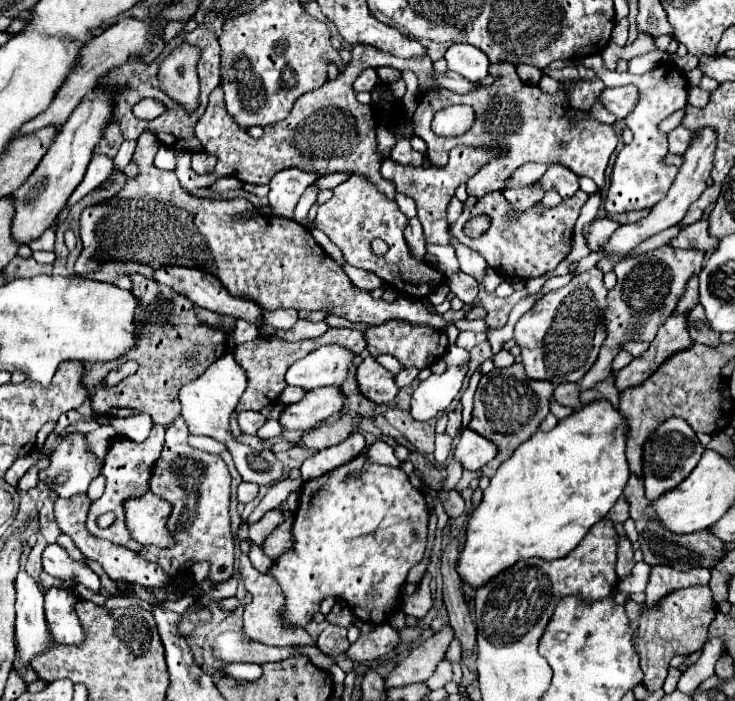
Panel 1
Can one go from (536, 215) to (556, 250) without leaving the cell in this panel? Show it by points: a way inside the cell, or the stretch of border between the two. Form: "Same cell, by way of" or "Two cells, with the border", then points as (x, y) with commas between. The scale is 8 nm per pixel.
Same cell, by way of (540, 237), (550, 253)

